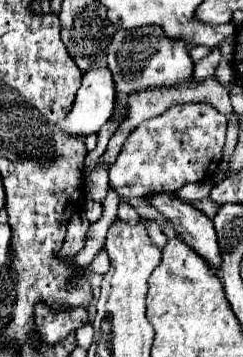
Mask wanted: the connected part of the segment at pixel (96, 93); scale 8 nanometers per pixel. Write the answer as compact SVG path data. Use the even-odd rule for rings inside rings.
M90 67L76 93L72 111L62 119L62 129L70 135L98 133L114 113L114 81L108 67Z

